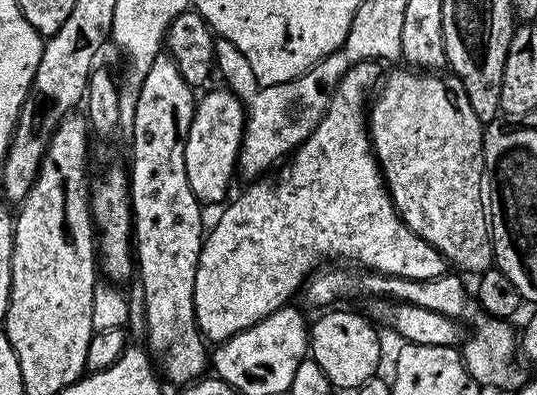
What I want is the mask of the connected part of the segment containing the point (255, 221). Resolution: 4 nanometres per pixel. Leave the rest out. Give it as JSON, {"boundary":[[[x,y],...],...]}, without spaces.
{"boundary":[[[372,62],[361,63],[352,69],[348,69],[348,73],[340,81],[340,85],[336,89],[336,93],[324,113],[320,125],[316,125],[314,132],[289,156],[288,162],[290,164],[283,169],[282,176],[278,179],[278,187],[274,183],[262,183],[266,181],[251,182],[247,186],[250,188],[239,199],[232,200],[233,198],[231,198],[221,208],[221,210],[223,209],[222,216],[215,221],[214,228],[211,231],[209,228],[208,234],[205,236],[202,252],[198,258],[198,268],[196,269],[194,320],[198,322],[198,330],[202,332],[207,340],[213,341],[215,344],[220,344],[225,339],[233,337],[236,333],[240,333],[244,329],[256,325],[260,320],[265,319],[266,316],[274,314],[278,308],[287,306],[293,300],[290,298],[297,291],[299,294],[300,288],[309,280],[311,275],[315,274],[319,268],[329,264],[331,261],[342,261],[338,259],[347,259],[350,263],[359,263],[360,266],[366,267],[362,269],[370,273],[395,275],[401,279],[428,281],[432,277],[440,277],[441,275],[447,274],[448,264],[442,254],[432,245],[428,245],[428,241],[424,241],[424,237],[412,233],[412,229],[408,229],[408,225],[399,217],[398,211],[394,207],[394,202],[390,196],[390,190],[386,188],[386,181],[382,177],[382,168],[378,166],[378,158],[374,155],[374,148],[370,142],[370,133],[368,130],[368,100],[380,83],[378,67],[379,64],[377,62]]]}

